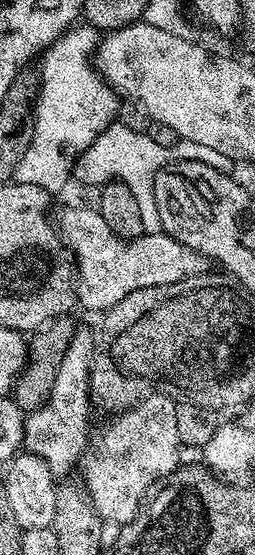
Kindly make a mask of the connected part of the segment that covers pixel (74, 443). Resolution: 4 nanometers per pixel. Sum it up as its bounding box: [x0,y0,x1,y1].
[24,327,93,474]

